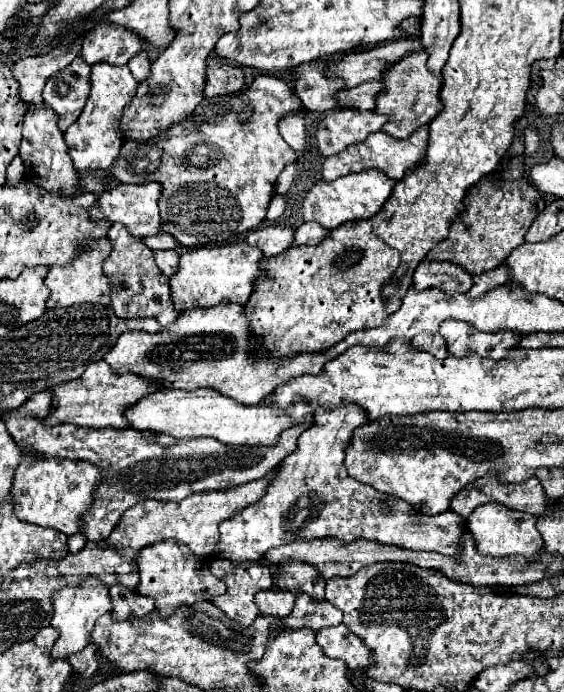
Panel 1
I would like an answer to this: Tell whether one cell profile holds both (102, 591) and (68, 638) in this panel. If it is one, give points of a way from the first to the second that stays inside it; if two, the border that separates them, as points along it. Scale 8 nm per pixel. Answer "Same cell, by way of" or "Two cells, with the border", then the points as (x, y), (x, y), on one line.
Same cell, by way of (74, 629)

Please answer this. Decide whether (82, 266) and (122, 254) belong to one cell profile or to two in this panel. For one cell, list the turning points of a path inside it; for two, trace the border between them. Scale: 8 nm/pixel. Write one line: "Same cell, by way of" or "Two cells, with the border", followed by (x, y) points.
Two cells, with the border (106, 238), (109, 238), (112, 243), (112, 251), (103, 263), (103, 269), (111, 282), (110, 306)

